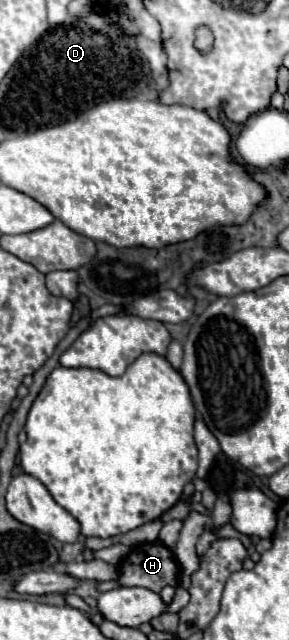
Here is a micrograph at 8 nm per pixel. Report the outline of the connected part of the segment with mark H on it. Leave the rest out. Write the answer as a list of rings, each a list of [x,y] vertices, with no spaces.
[[[163,541],[143,543],[117,565],[119,585],[137,585],[159,593],[165,585],[179,585],[179,565],[173,549]]]

